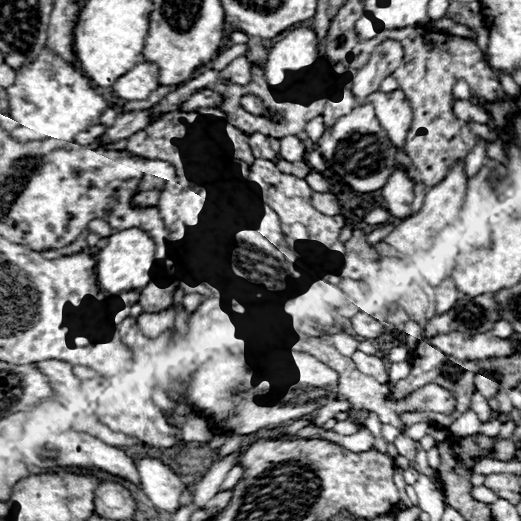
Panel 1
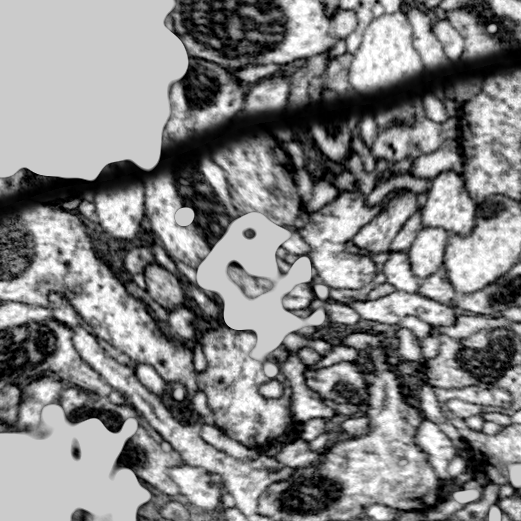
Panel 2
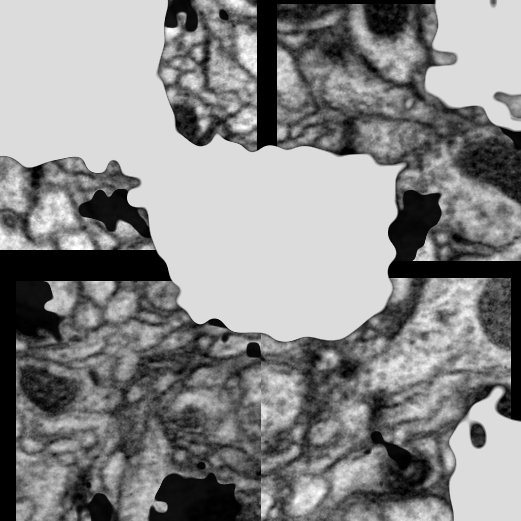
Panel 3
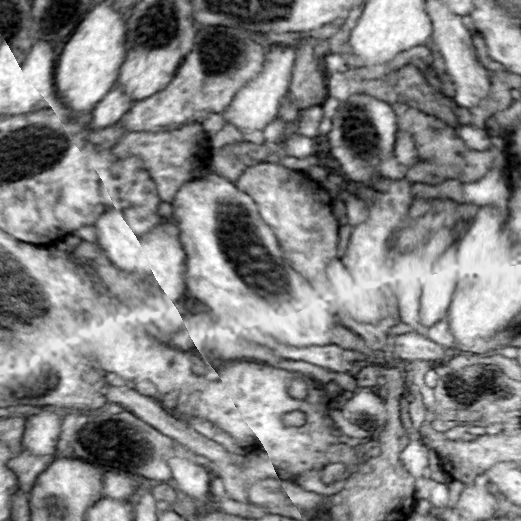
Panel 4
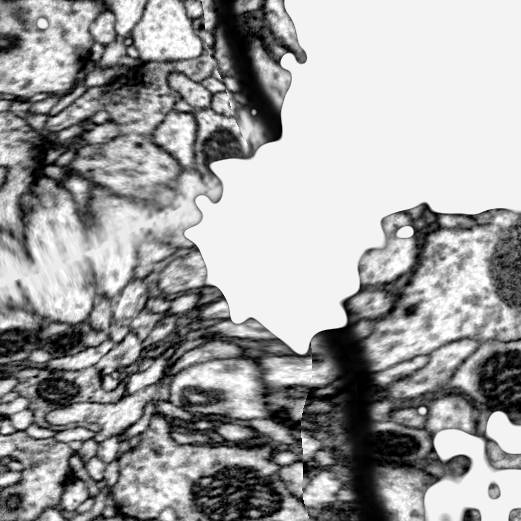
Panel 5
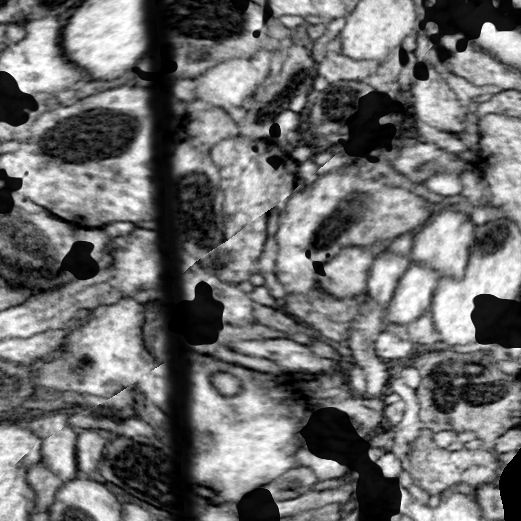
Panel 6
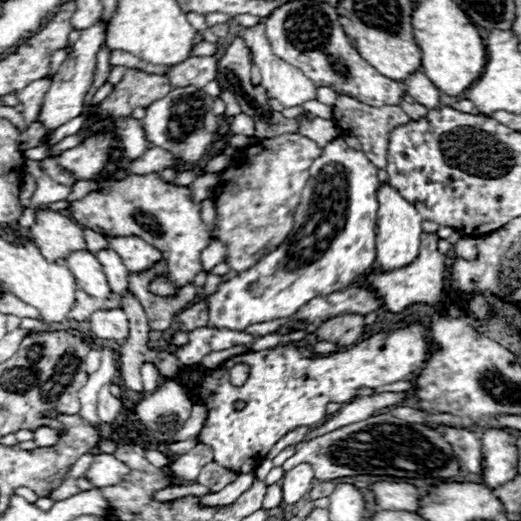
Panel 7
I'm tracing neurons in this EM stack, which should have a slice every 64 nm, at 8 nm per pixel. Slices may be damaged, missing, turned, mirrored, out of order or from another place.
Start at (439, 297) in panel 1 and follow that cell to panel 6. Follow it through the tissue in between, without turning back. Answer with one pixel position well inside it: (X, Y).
(419, 332)

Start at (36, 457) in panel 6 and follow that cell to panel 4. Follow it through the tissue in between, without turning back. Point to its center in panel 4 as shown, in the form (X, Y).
(10, 430)

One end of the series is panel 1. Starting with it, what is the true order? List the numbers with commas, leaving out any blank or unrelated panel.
1, 5, 3, 2, 4, 7, 6

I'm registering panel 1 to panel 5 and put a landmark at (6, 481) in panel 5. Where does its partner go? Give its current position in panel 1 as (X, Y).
(492, 493)

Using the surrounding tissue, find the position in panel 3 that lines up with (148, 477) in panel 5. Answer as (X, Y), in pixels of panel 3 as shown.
(148, 499)

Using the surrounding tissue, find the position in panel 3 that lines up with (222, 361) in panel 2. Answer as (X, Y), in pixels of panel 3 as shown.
(282, 384)

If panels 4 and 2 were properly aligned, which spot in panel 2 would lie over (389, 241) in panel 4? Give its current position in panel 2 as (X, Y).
(353, 220)

